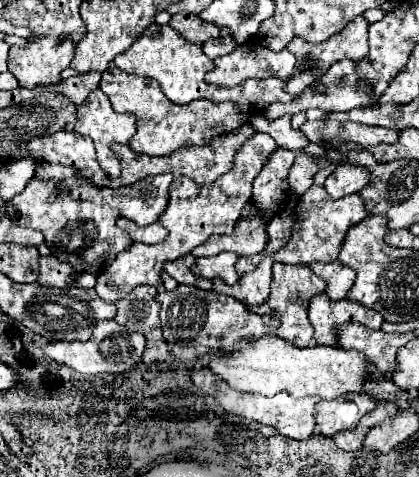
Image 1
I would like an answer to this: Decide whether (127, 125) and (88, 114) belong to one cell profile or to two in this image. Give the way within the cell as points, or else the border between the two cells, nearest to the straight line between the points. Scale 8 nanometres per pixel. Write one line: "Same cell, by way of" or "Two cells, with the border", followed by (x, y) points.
Same cell, by way of (101, 123), (89, 113)

